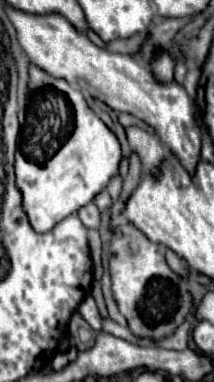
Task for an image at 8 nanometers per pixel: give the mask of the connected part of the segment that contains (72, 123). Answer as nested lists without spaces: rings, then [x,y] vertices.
[[[28,64],[28,86],[30,86],[28,104],[26,104],[26,108],[24,108],[24,124],[22,124],[22,132],[20,132],[20,146],[18,146],[18,152],[16,152],[16,184],[18,184],[18,188],[20,188],[20,192],[22,192],[22,206],[24,206],[26,214],[28,214],[28,218],[30,218],[32,228],[34,228],[36,232],[48,232],[48,230],[52,230],[60,220],[64,220],[66,216],[78,212],[78,210],[80,210],[82,206],[86,206],[88,202],[92,202],[92,200],[108,186],[110,178],[118,174],[118,166],[120,166],[120,162],[122,162],[122,150],[120,150],[120,142],[118,142],[116,134],[96,116],[96,112],[92,110],[92,106],[86,102],[84,94],[82,94],[78,88],[74,88],[72,84],[68,84],[68,82],[62,80],[62,78],[50,76],[48,72],[44,72],[42,68],[38,68],[38,66],[34,66],[34,64]]]

